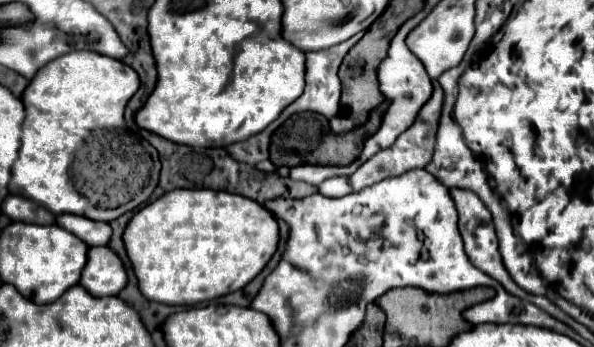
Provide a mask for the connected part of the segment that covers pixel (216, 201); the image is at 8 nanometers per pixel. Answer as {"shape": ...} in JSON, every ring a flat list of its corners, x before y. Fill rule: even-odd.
{"shape":[[173,189,139,209,123,229,125,251,135,269,139,291,149,301,165,305,197,305,239,291,267,265,277,241,279,227,271,211,243,195,213,189]]}

